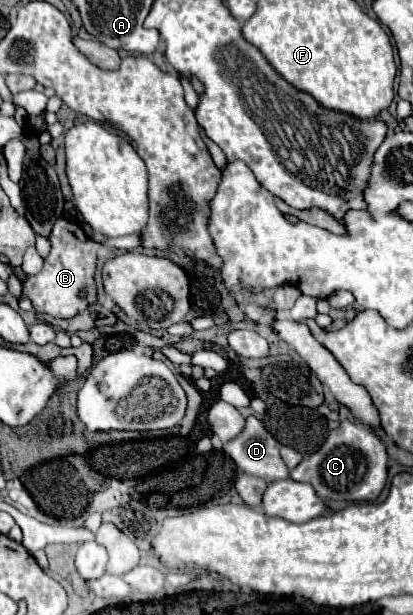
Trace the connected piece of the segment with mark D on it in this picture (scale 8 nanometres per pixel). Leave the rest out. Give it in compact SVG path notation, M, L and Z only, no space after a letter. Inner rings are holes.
M253 414L245 418L239 436L229 440L223 450L233 458L237 468L267 480L281 480L289 476L289 468L279 456L279 442L265 430L263 422Z

